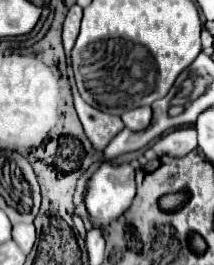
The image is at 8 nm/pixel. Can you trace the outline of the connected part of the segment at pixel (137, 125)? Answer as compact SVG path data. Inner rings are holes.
M137 107L137 109L125 111L121 119L125 127L129 127L131 131L143 131L151 123L151 107Z

